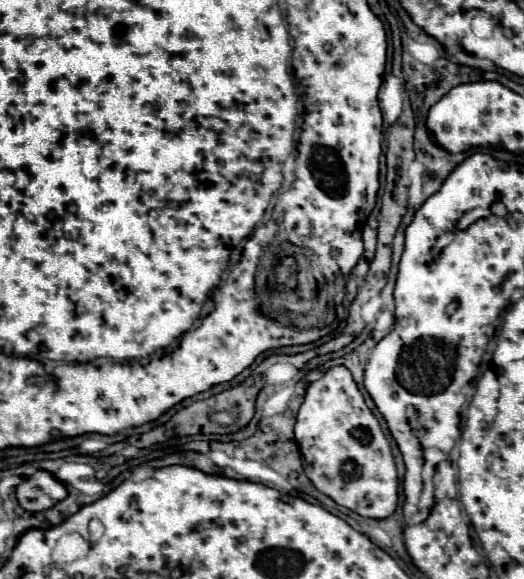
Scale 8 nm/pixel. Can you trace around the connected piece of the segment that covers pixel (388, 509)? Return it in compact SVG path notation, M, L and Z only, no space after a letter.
M343 365L331 367L319 381L313 381L307 387L305 401L297 413L295 441L299 443L299 449L303 453L301 457L303 457L305 475L311 479L311 483L321 493L325 493L337 505L343 505L361 517L387 519L389 515L393 515L393 511L397 507L397 487L399 487L393 453L391 453L387 437L381 431L377 417L367 407L361 391L359 391L357 383L353 381L347 367L343 367Z

